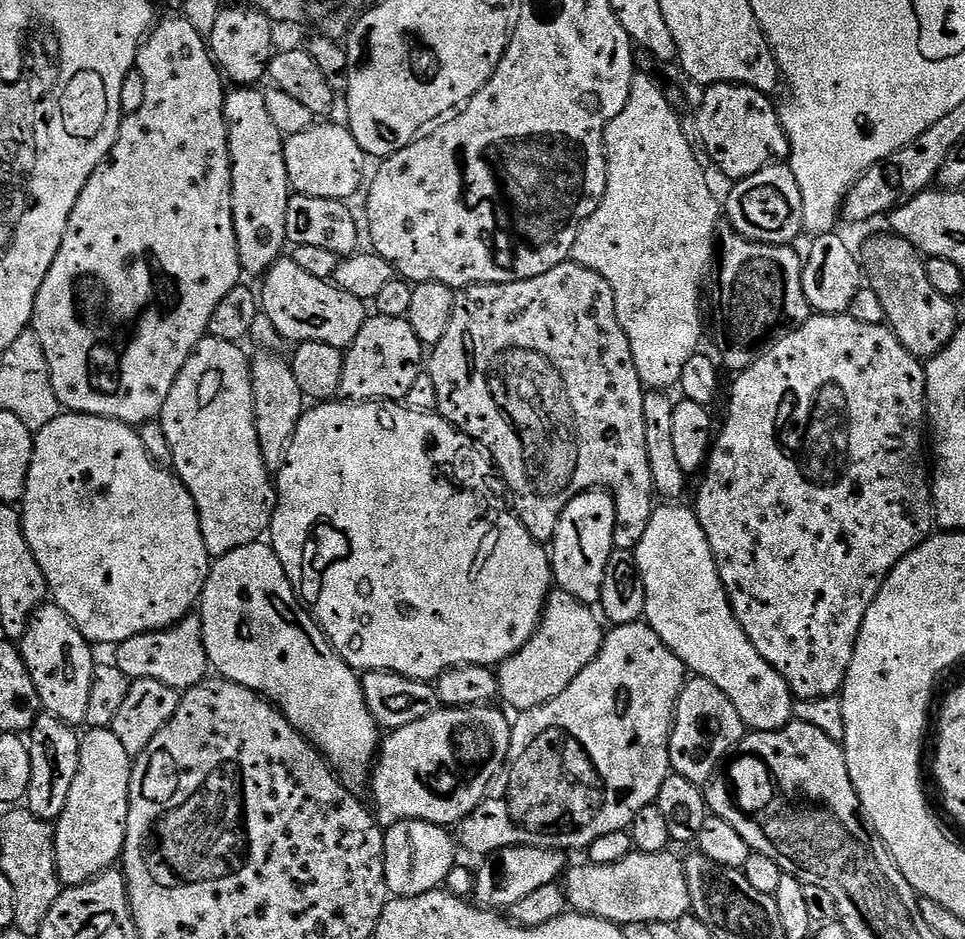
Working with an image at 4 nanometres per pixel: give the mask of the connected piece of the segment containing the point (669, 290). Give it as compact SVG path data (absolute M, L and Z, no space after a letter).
M633 75L630 98L622 114L609 122L604 132L604 156L608 159L606 194L572 247L571 259L575 263L606 278L614 294L616 317L634 354L638 378L648 390L675 389L686 362L701 351L700 287L714 264L716 233L722 220L721 201L716 201L683 127L662 90L650 78Z

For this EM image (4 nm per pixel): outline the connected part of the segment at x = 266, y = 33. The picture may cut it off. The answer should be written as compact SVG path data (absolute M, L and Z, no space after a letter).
M241 6L241 8L221 7L218 22L214 22L214 30L206 37L212 59L220 69L225 81L236 86L256 86L268 75L268 64L272 61L272 28L274 22L257 8Z

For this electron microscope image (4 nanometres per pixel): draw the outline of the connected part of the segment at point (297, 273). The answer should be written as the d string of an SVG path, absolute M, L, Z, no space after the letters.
M290 258L274 262L271 270L264 273L262 283L264 289L258 292L260 307L278 335L296 344L326 342L326 346L341 350L348 349L354 338L358 338L358 330L362 330L366 319L365 301L346 294L346 290L336 287L335 283L306 274L306 270Z

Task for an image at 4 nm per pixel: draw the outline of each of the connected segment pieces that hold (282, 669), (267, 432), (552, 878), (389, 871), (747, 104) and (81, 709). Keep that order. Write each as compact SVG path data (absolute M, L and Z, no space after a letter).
M264 542L247 544L219 557L209 567L206 586L198 601L202 622L202 642L206 646L208 663L223 679L246 686L270 704L275 704L305 740L328 761L340 781L353 790L369 783L382 743L382 729L370 714L360 676L334 650L326 634L316 625L316 619L300 603L292 589L278 554Z
M260 356L251 361L252 389L254 390L254 418L258 430L258 442L262 458L269 473L279 472L288 453L288 443L298 430L298 422L306 411L306 398L302 386L294 378L294 370L287 359L280 356Z
M510 846L491 853L479 869L475 869L475 903L482 908L493 910L511 910L514 902L528 897L533 890L541 886L557 883L565 875L570 861L558 848L535 848L534 846Z
M400 820L384 834L384 869L393 897L417 896L437 891L458 863L458 844L447 827L425 820Z
M709 84L705 87L704 97L702 98L702 106L696 109L696 115L694 117L694 125L696 124L696 132L700 135L700 140L704 143L704 148L708 151L710 159L716 163L716 168L724 176L729 176L729 181L735 182L737 180L745 180L750 178L750 174L758 174L758 170L762 170L766 165L773 162L780 162L788 156L788 136L784 133L784 127L780 121L780 113L777 105L772 105L765 93L754 90L750 86L745 84Z
M45 602L32 616L24 639L19 641L18 647L30 670L30 678L34 678L41 709L47 715L67 724L83 725L86 705L90 702L92 671L96 668L97 661L92 660L93 645L76 629L74 622L66 618L58 605Z

